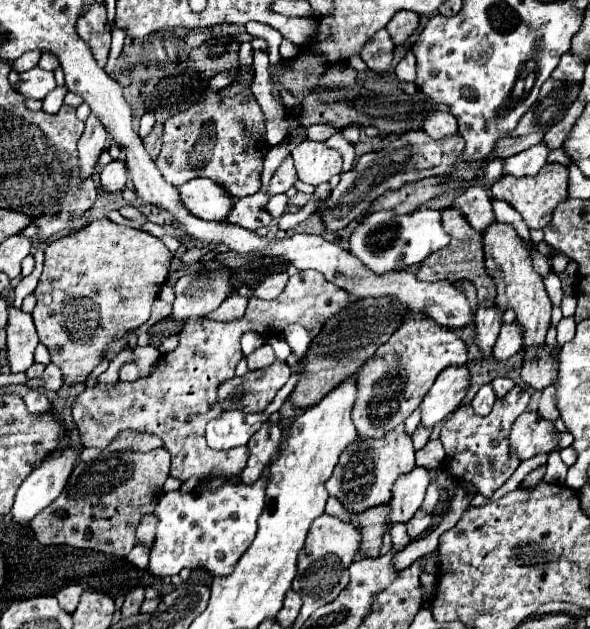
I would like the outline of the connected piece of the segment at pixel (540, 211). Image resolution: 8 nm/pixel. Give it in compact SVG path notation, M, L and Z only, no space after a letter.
M545 164L541 168L541 172L535 176L519 176L519 178L501 176L491 186L491 192L493 192L493 198L509 202L523 216L523 220L529 228L545 228L547 222L551 220L553 210L559 206L559 202L563 202L567 198L567 176L569 176L567 166Z

